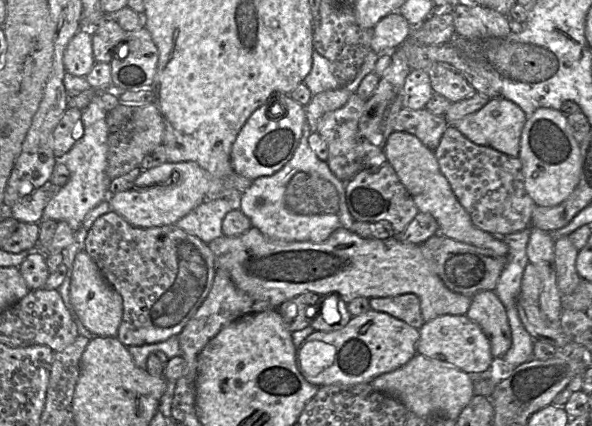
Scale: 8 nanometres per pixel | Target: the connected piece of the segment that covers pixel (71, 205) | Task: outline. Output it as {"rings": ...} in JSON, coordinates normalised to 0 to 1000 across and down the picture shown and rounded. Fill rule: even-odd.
{"rings":[[[160,223],[155,237],[139,258],[135,308],[137,324],[122,347],[98,376],[117,397],[118,415],[98,453],[91,458],[73,493],[71,516],[111,519],[122,540],[135,535],[145,502],[169,474],[181,469],[186,418],[179,408],[182,354],[182,261],[176,254],[169,223]]]}

